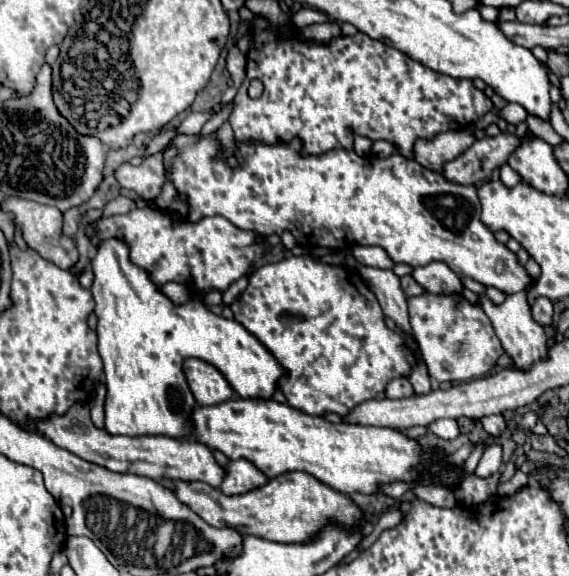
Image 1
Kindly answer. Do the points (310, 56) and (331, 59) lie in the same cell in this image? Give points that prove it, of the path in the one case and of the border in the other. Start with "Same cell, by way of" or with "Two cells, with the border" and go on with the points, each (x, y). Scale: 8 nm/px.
Same cell, by way of (321, 53)

